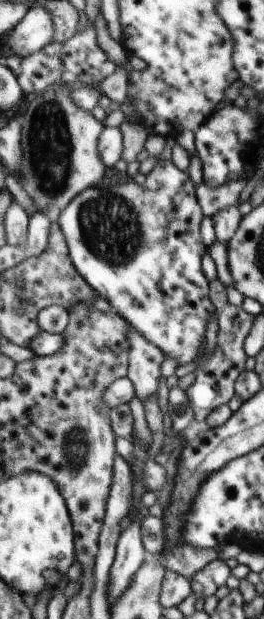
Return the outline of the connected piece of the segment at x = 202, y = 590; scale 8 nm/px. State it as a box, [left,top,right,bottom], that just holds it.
[190,559,231,600]

